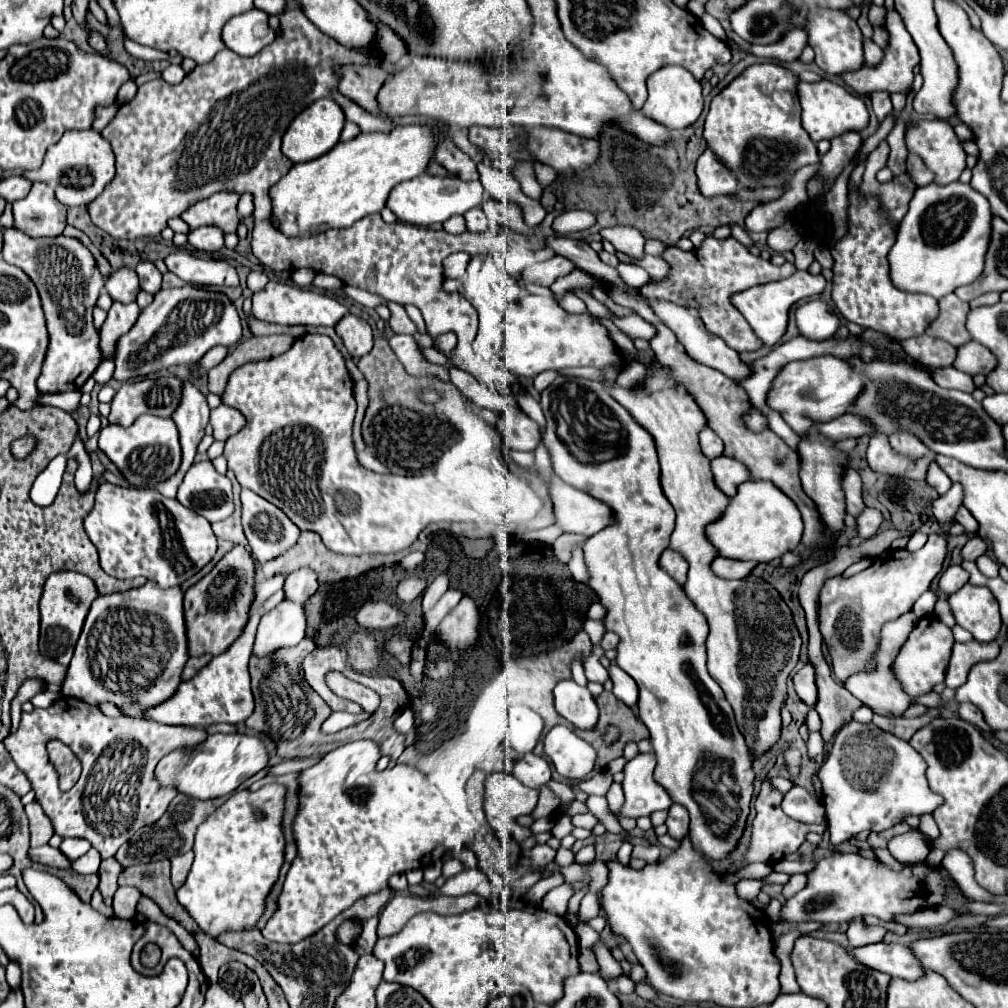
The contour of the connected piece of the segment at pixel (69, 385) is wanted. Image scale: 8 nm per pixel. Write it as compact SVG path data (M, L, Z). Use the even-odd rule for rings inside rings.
M6 229L2 257L6 263L20 267L40 291L50 333L46 363L42 367L42 375L38 377L40 393L80 389L104 359L100 349L100 333L92 323L92 309L100 289L104 287L104 277L100 275L92 253L78 239L66 235L52 239L30 239L18 229Z

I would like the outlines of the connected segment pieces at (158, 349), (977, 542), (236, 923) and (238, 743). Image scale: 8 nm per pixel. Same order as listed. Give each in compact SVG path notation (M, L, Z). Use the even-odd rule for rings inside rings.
M184 285L154 295L154 301L140 313L136 325L118 339L116 381L144 377L172 365L194 365L216 345L234 345L242 337L242 323L234 303L218 291Z
M974 535L966 545L964 545L964 549L962 549L962 557L964 559L970 559L970 561L974 561L976 557L980 557L980 555L984 555L986 553L986 549L988 549L988 545L986 545L986 541L982 539L982 537L978 537L978 535Z
M272 783L264 785L258 791L236 791L214 815L210 815L196 833L194 843L194 865L188 873L186 883L178 889L178 903L190 913L198 927L212 937L218 937L226 931L248 931L254 929L260 917L266 911L266 897L278 881L280 867L284 863L284 833L282 833L282 815L284 815L286 787ZM256 811L264 811L264 819L256 817Z
M208 735L208 739L202 743L202 747L196 747L196 751L172 751L166 755L158 767L156 775L162 787L174 785L180 793L186 793L196 799L214 799L230 795L234 789L238 789L246 779L256 775L268 765L268 751L264 743L254 735Z

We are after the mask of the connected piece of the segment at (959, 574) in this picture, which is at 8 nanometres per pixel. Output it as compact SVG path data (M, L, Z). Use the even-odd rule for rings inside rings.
M950 565L944 575L940 577L940 589L946 593L946 595L952 595L954 591L958 591L962 585L968 583L968 571L962 569L960 565Z

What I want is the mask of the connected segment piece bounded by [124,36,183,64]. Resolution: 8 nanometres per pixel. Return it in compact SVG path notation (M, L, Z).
M126 36L124 46L128 53L130 53L130 55L132 55L134 58L143 59L145 61L167 60L171 64L181 64L183 60L181 55L171 56L166 52L142 46L134 41L131 41Z

